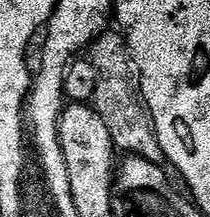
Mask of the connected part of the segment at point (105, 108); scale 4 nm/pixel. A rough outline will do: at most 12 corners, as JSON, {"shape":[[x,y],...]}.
{"shape":[[126,36],[90,44],[92,106],[115,148],[162,163]]}

